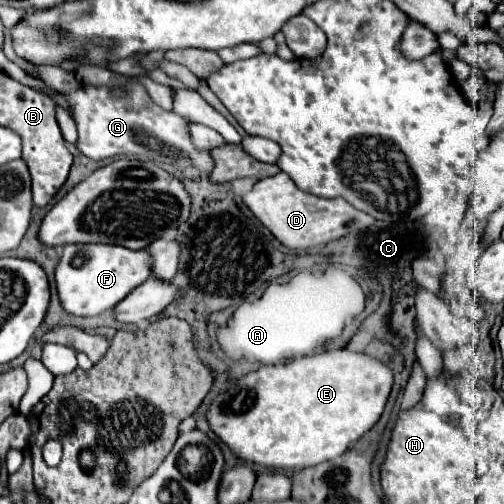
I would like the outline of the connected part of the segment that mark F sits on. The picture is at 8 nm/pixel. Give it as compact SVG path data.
M68 244L56 266L56 290L64 312L72 316L98 316L118 304L150 276L146 250L128 250L112 244Z

